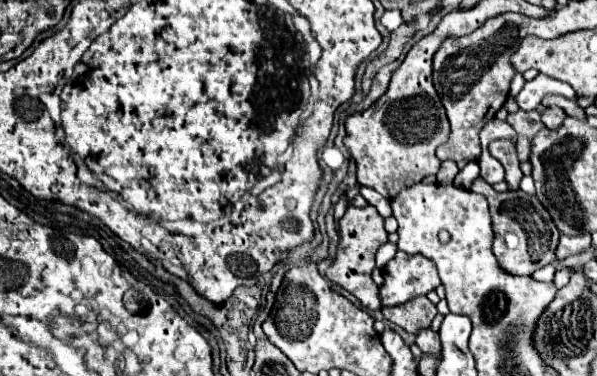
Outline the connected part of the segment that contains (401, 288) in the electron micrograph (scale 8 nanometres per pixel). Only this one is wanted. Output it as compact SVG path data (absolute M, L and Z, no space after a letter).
M396 252L396 256L384 266L384 284L380 288L380 300L384 306L396 306L408 302L408 298L416 298L436 290L440 284L436 266L416 254L410 256L406 252Z

